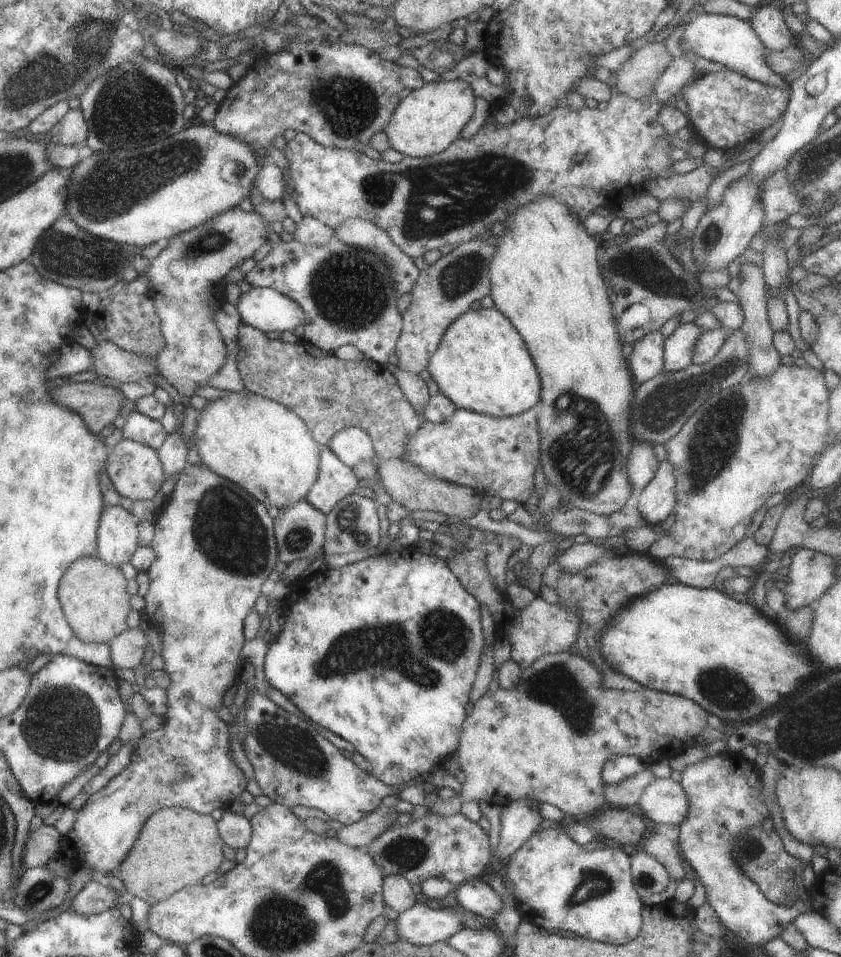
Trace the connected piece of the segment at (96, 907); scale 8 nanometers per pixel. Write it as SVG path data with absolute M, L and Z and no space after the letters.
M91 880L73 898L69 910L88 916L110 908L120 909L121 903L118 900L120 900L118 891L112 892L104 884Z

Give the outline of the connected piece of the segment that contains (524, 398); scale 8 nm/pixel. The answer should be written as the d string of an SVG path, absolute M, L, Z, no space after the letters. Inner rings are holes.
M494 307L470 309L454 320L430 356L427 371L457 409L509 417L535 407L540 400L542 386L532 356L514 325Z

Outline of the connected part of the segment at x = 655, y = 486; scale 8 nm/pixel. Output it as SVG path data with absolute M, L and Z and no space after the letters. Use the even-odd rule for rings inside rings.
M663 460L659 462L654 478L636 498L637 508L646 524L654 526L670 516L676 502L674 488L676 488L674 466L668 460Z

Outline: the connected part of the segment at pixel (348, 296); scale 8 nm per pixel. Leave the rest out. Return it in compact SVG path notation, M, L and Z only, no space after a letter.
M337 238L322 246L308 246L296 239L291 242L279 241L273 249L258 261L244 277L252 287L266 287L280 292L300 304L306 314L304 339L319 349L333 352L336 348L350 344L363 353L364 358L386 365L390 354L394 353L396 340L402 332L402 315L396 308L399 298L394 290L394 282L386 262L376 254L365 252L362 248L348 246Z

